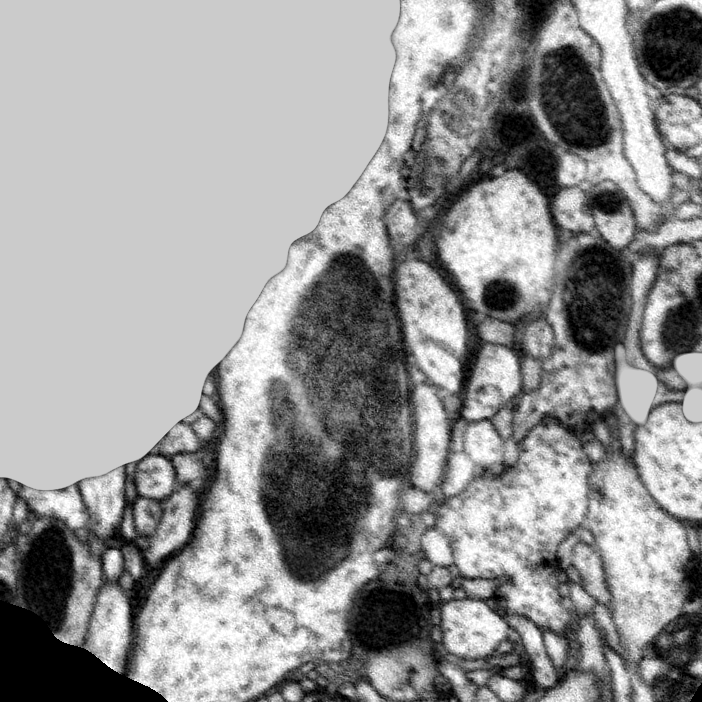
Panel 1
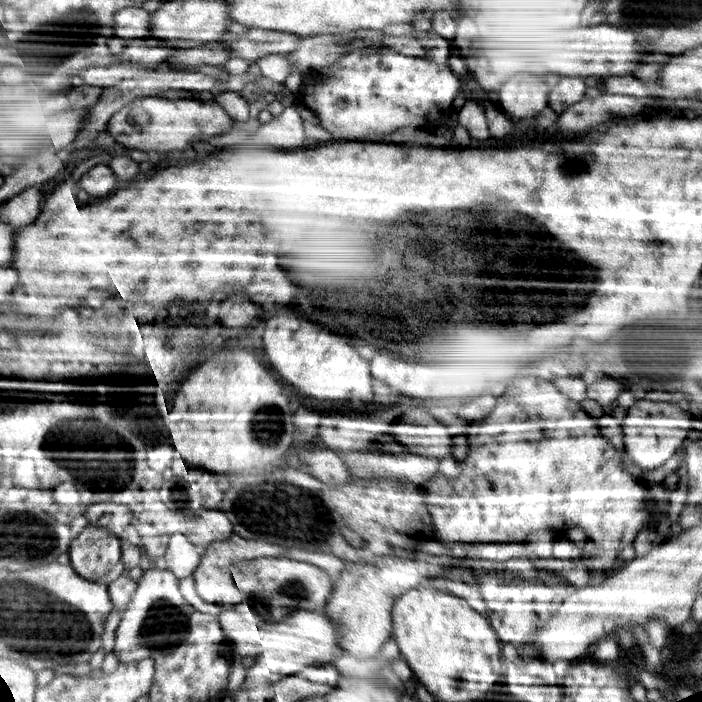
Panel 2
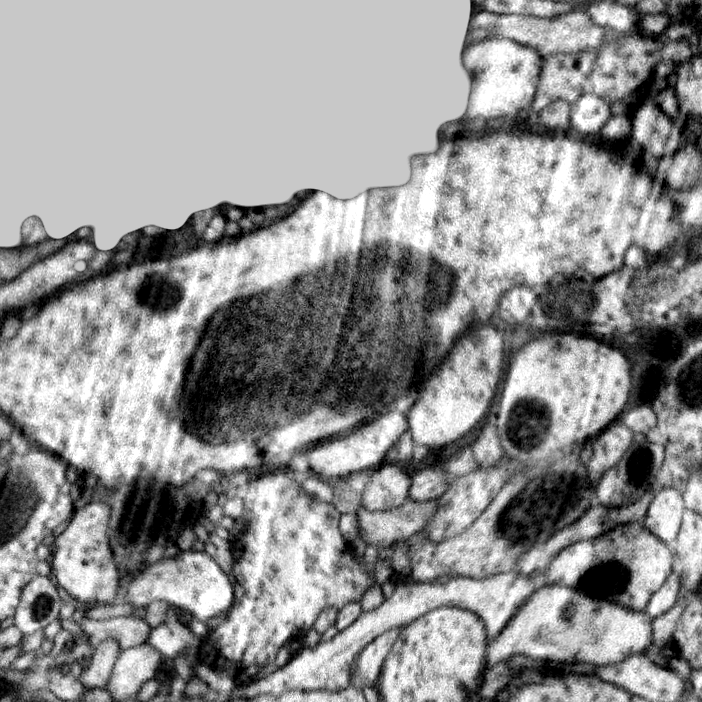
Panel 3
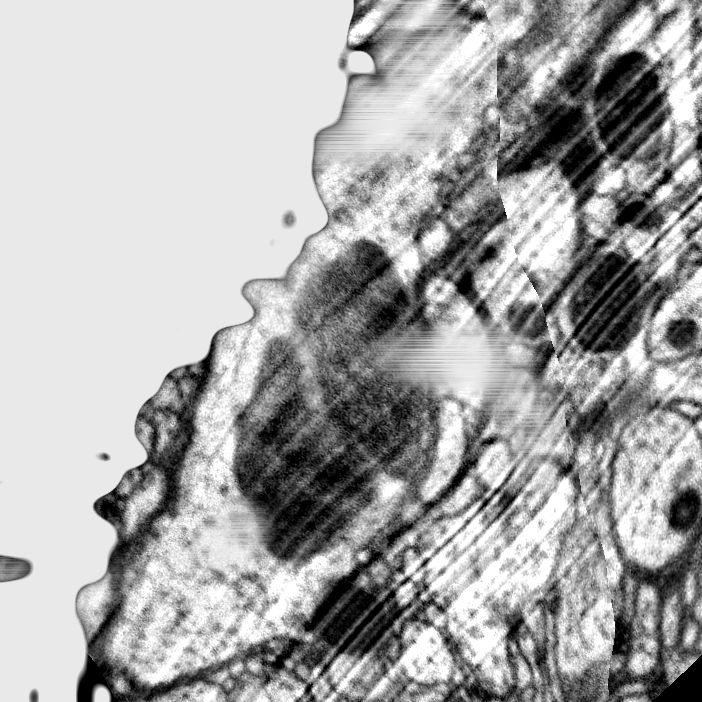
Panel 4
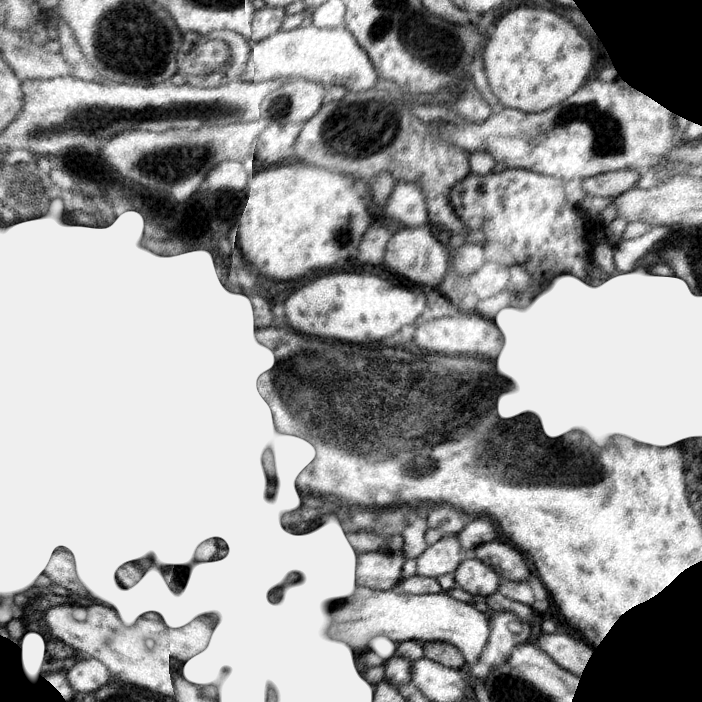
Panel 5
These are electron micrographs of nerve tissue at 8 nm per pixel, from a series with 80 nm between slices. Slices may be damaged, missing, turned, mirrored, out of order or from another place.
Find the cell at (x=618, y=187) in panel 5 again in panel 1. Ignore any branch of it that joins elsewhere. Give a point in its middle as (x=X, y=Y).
(x=586, y=559)

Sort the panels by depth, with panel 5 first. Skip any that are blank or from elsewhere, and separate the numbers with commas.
5, 1, 4, 2, 3

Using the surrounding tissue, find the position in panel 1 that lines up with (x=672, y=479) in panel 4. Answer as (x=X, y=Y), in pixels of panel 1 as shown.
(x=700, y=453)

